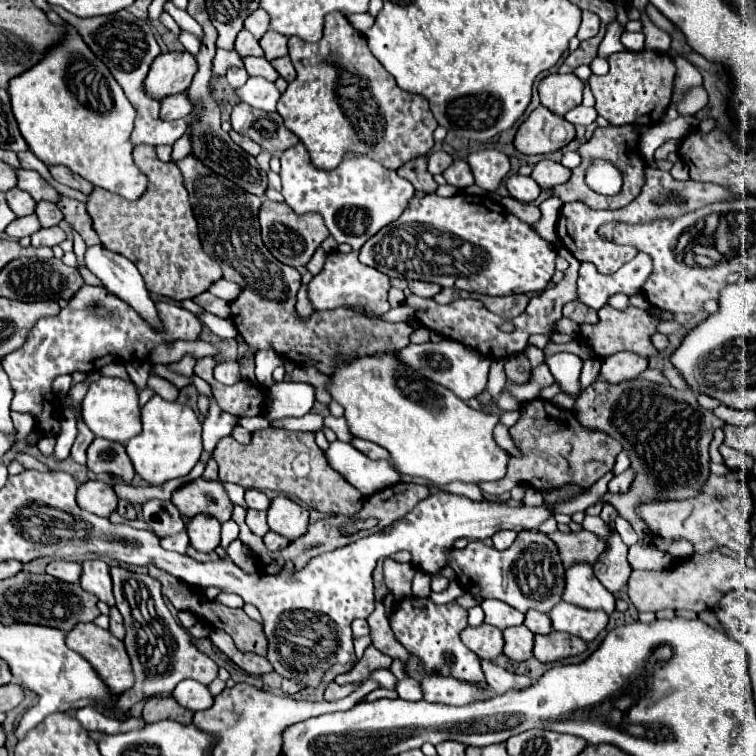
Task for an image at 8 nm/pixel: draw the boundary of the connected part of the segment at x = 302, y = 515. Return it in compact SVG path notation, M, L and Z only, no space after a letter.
M278 495L272 499L272 505L268 509L268 525L274 533L294 541L306 533L308 511L296 501Z

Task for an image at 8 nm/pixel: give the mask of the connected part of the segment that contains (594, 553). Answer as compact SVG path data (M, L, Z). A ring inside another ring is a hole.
M580 531L580 537L576 533L550 533L548 535L562 555L562 563L570 567L576 561L588 561L594 563L598 555L604 551L604 543L590 531Z

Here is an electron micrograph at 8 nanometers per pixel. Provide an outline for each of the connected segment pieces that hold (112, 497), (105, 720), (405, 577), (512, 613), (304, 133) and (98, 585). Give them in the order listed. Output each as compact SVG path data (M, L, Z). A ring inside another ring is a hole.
M86 481L78 489L78 505L100 517L108 517L118 507L118 495L110 483Z
M94 707L80 709L76 713L76 719L82 723L84 729L88 729L88 731L100 731L100 733L108 733L108 735L114 735L114 733L120 733L120 731L124 733L124 731L140 727L140 719L136 719L136 717L132 717L130 721L116 721L112 717L102 715Z
M392 559L384 561L384 581L396 601L404 599L406 595L412 595L410 585L412 585L414 573L416 569L410 563L396 563Z
M486 599L482 603L482 609L486 613L484 621L488 625L494 625L494 627L502 629L502 631L506 627L510 627L510 625L522 625L524 623L524 613L512 609L510 605L506 605L502 601L490 601L490 599Z
M334 11L326 15L324 35L318 43L304 43L298 37L290 37L288 51L298 75L282 93L278 113L282 115L284 125L306 145L312 163L318 169L338 167L346 151L366 155L388 169L398 169L434 147L434 129L438 127L438 121L434 119L428 101L422 95L406 93L396 85L394 77L390 77L382 63L370 53L364 33L356 31L342 13Z
M84 559L80 565L82 565L82 575L80 575L82 589L94 593L100 601L112 607L114 595L112 595L112 579L108 563L102 559Z

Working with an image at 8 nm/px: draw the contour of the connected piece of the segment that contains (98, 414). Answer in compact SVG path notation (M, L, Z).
M100 377L86 393L82 401L82 417L84 423L92 429L96 437L104 437L110 441L126 443L134 435L138 435L140 423L140 403L138 403L138 387L132 381L116 379L116 377Z

